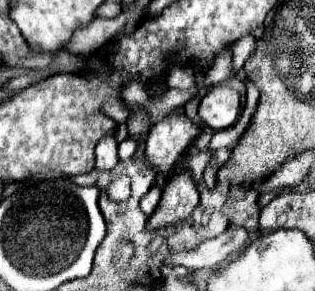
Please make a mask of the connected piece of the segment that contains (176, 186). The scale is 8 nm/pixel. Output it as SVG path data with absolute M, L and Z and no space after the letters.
M173 174L163 188L159 206L147 220L149 230L157 230L185 220L199 204L199 190L191 174Z

